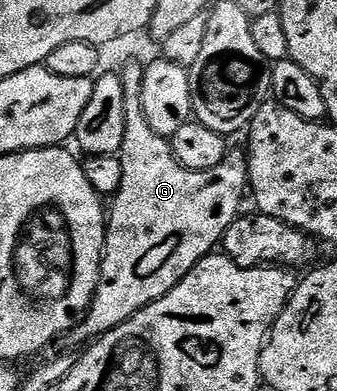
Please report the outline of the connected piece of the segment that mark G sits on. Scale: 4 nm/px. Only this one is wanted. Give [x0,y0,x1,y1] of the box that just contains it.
[70,63,248,344]

